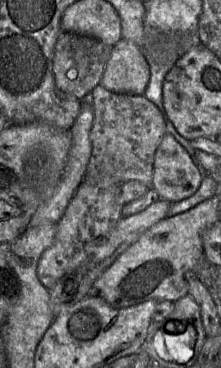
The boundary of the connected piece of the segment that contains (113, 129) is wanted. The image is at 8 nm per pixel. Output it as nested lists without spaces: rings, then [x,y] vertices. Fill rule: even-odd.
[[[100,83],[91,92],[91,103],[94,120],[88,168],[57,224],[52,245],[38,262],[37,275],[47,289],[80,268],[123,217],[123,206],[118,201],[119,188],[123,183],[137,180],[151,188],[155,152],[166,133],[164,114],[143,94],[113,92]]]

